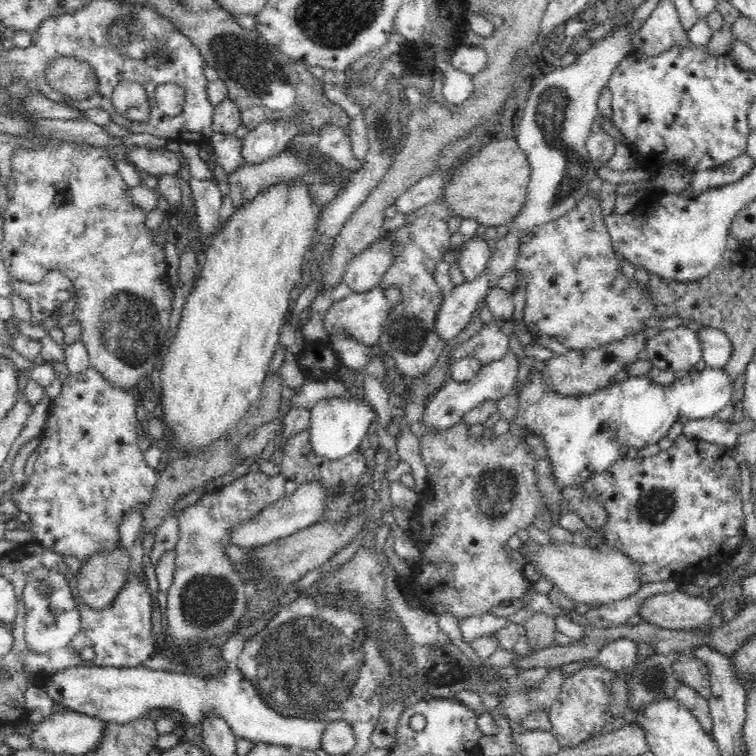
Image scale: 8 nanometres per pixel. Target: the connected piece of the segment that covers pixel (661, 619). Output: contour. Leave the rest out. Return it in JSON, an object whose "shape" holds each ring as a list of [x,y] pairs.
{"shape":[[[676,589],[671,593],[654,594],[646,598],[637,613],[648,623],[670,629],[698,628],[710,621],[715,602]]]}

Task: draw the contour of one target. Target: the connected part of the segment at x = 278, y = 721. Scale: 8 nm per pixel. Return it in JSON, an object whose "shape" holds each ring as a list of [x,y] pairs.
{"shape":[[[74,666],[58,670],[46,678],[43,683],[46,693],[54,704],[62,704],[70,711],[84,713],[88,716],[100,718],[107,722],[126,724],[148,715],[152,710],[174,710],[184,716],[188,724],[200,727],[200,722],[206,714],[221,716],[231,728],[231,731],[240,738],[250,742],[273,745],[290,746],[295,750],[318,750],[322,748],[322,734],[328,726],[328,721],[322,719],[306,719],[284,716],[270,708],[268,703],[258,695],[258,689],[252,685],[250,679],[242,675],[236,666],[228,666],[221,675],[202,676],[193,673],[176,673],[173,671],[154,670],[140,667],[118,668],[115,666]]]}

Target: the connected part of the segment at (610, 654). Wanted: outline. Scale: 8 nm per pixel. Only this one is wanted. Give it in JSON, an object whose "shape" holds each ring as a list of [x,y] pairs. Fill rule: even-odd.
{"shape":[[[622,637],[610,640],[604,645],[596,658],[596,662],[606,669],[618,672],[630,668],[636,662],[636,658],[638,658],[638,643]]]}

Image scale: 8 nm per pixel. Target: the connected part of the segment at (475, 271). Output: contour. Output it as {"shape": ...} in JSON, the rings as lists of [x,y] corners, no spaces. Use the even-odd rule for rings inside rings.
{"shape":[[[479,232],[463,246],[463,251],[458,260],[465,282],[472,282],[480,274],[484,274],[484,270],[492,256],[488,250],[488,243],[487,238],[483,238],[483,235]]]}

